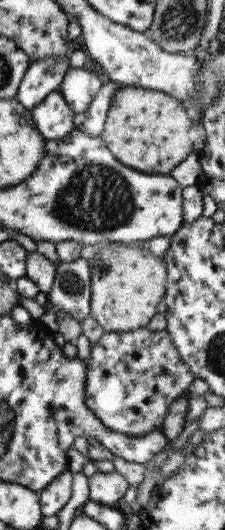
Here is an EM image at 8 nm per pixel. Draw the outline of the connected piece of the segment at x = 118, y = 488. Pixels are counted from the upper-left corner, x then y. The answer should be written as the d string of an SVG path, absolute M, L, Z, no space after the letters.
M96 472L89 477L89 497L95 503L111 506L121 503L129 488L128 480L118 472Z

